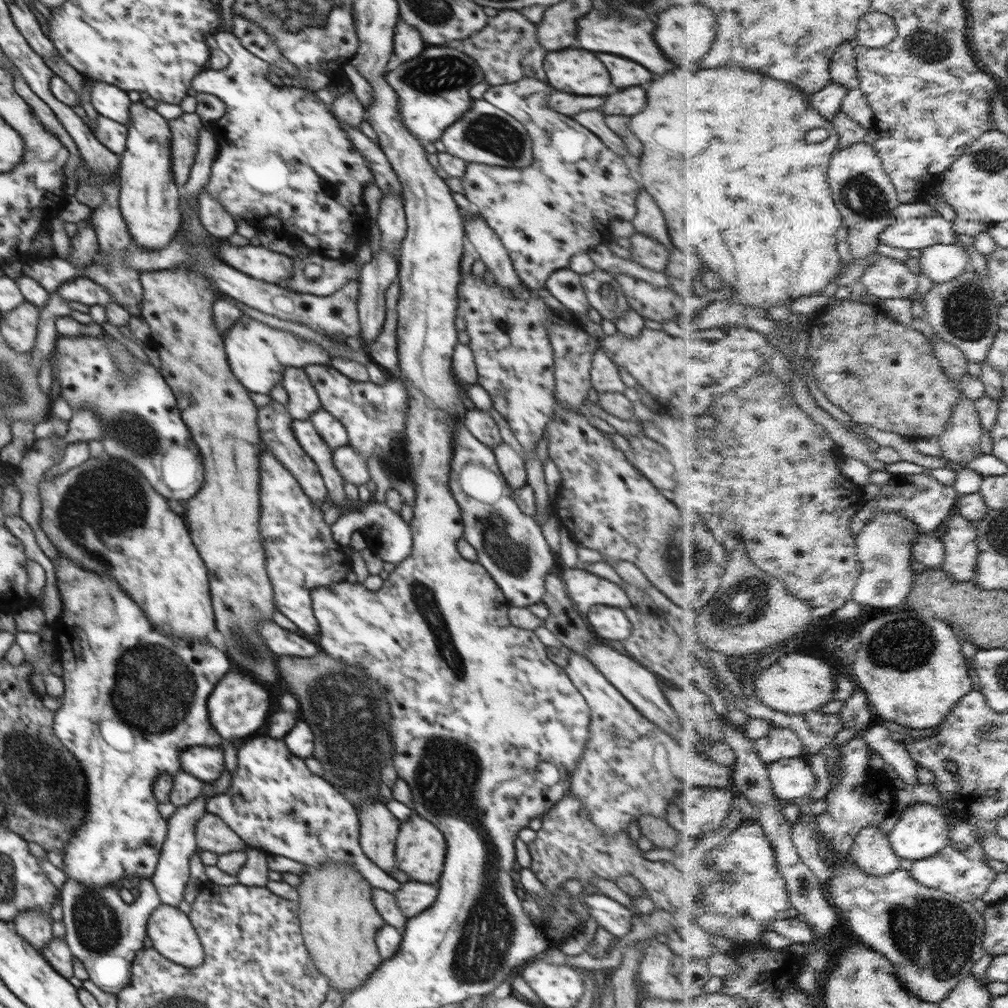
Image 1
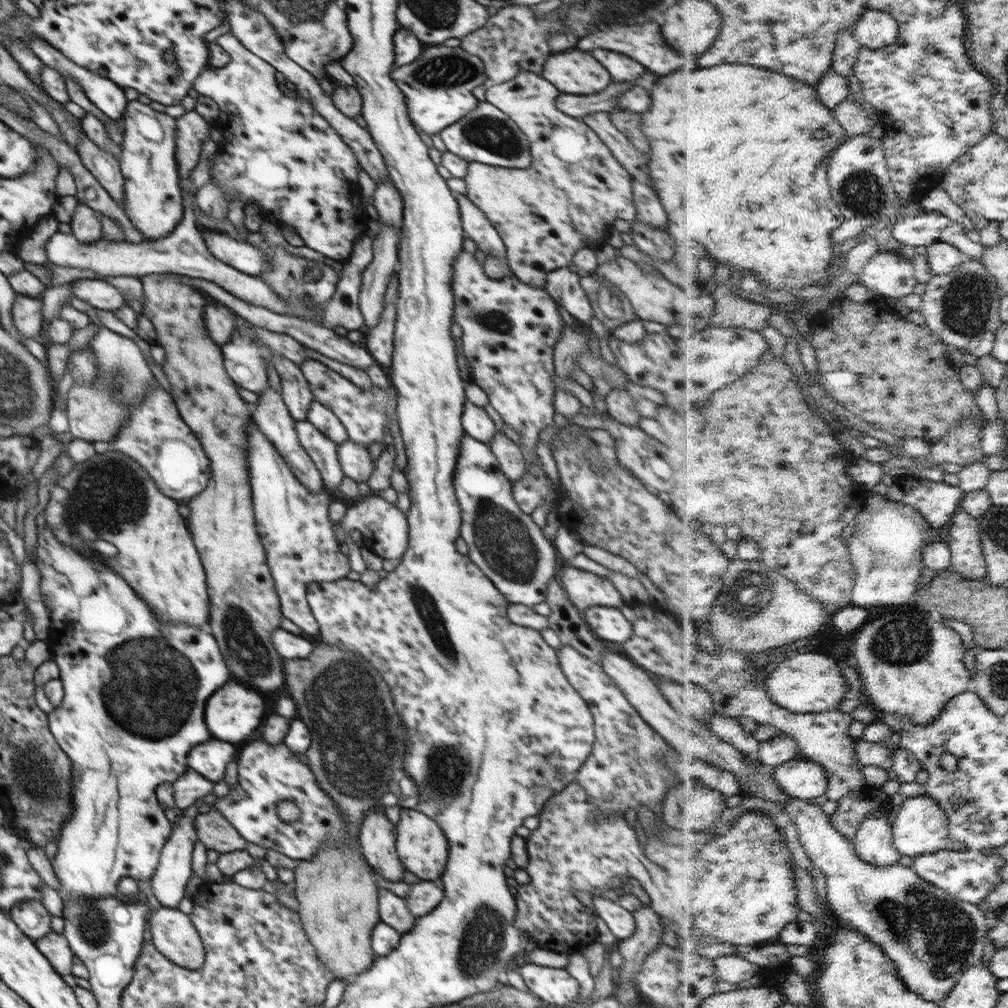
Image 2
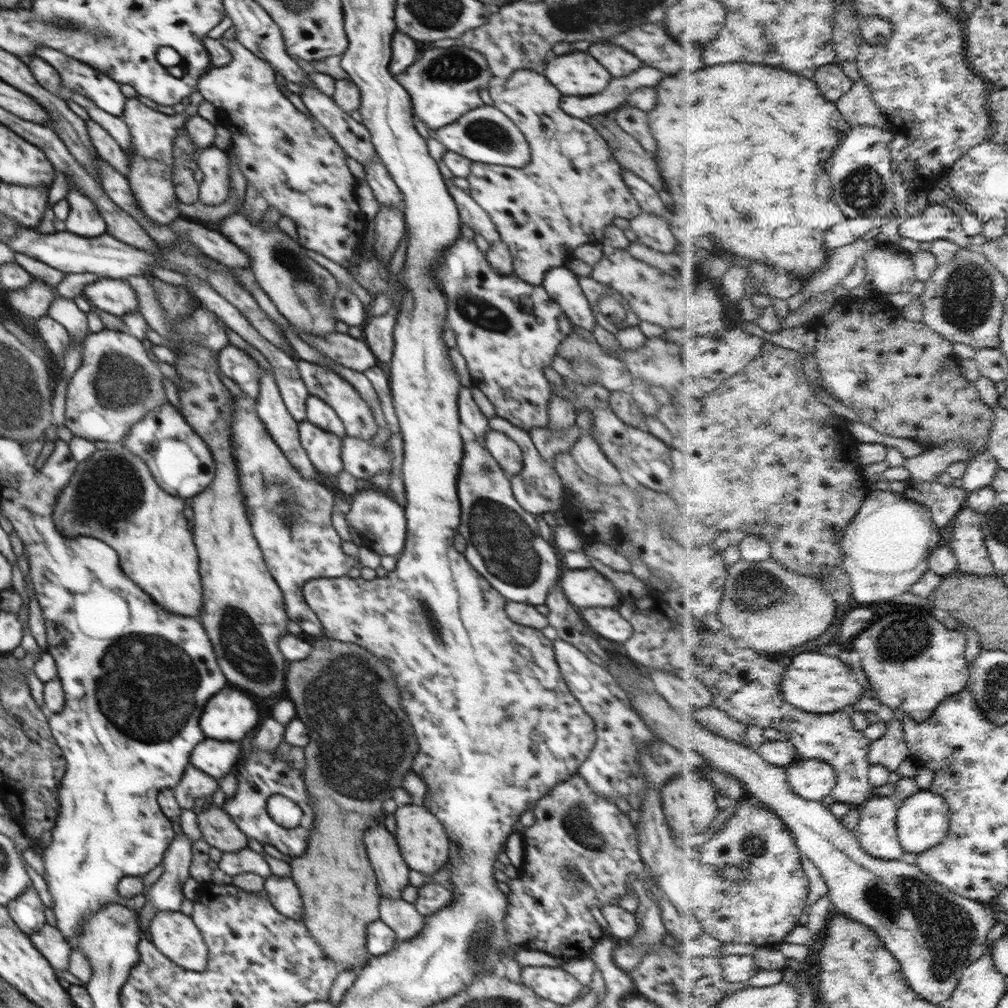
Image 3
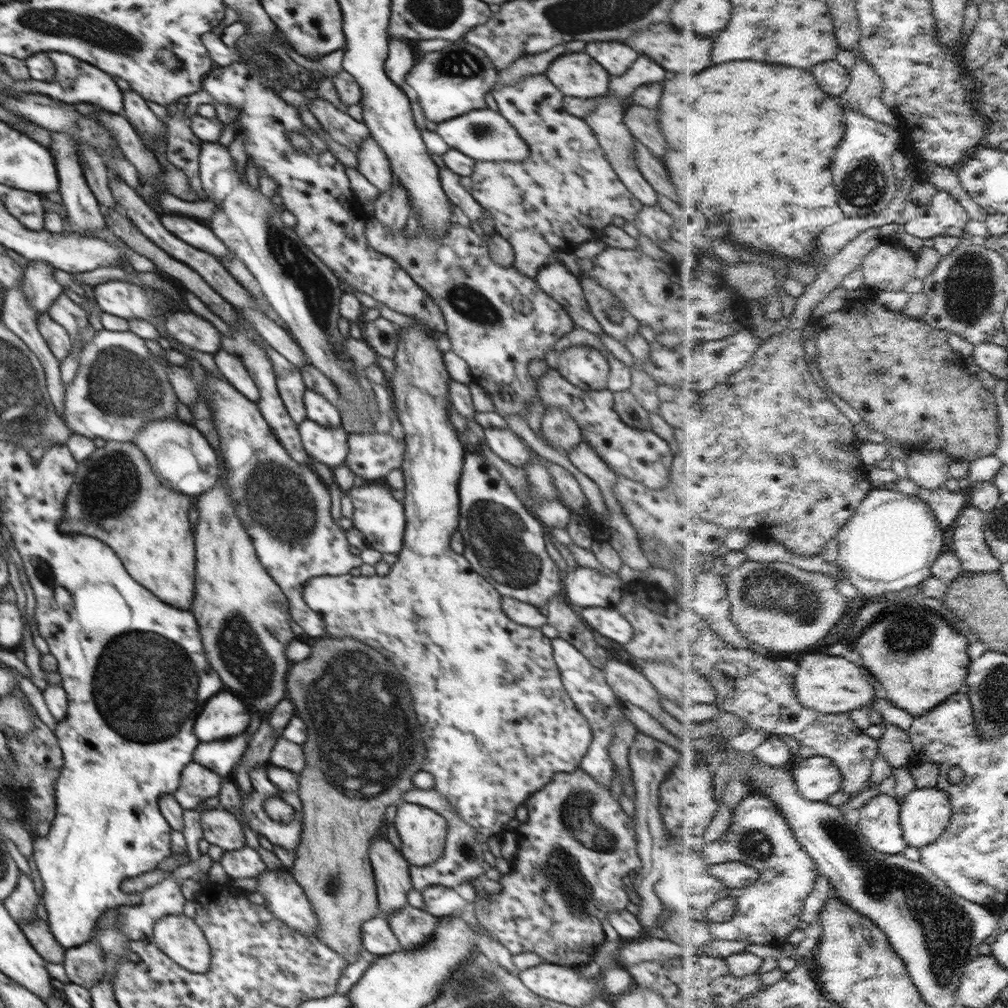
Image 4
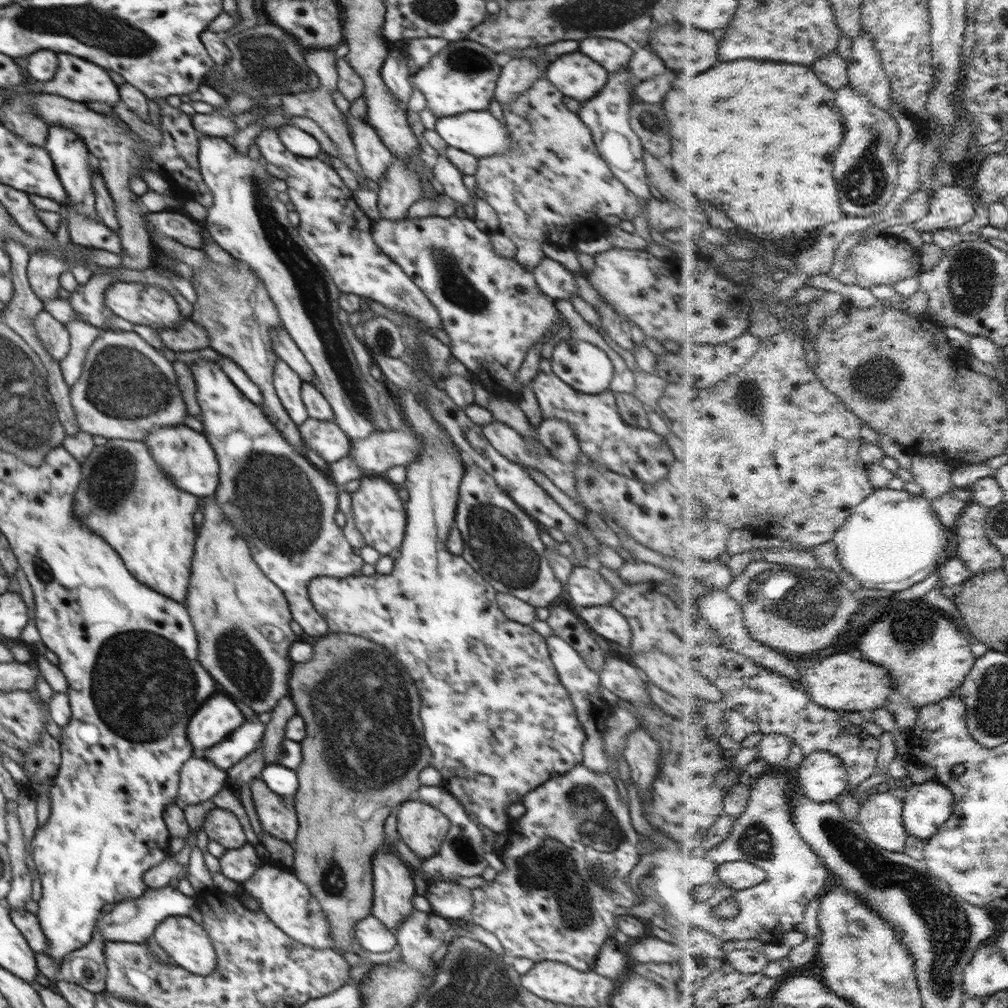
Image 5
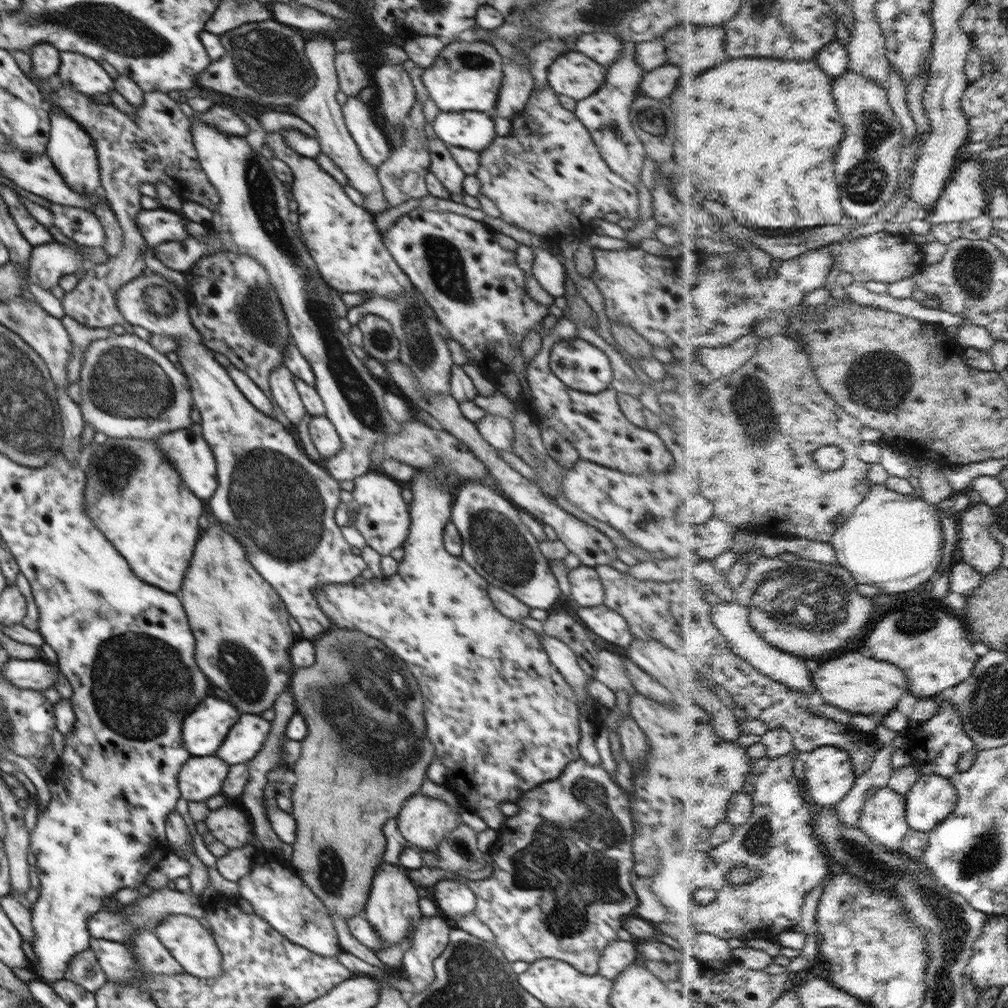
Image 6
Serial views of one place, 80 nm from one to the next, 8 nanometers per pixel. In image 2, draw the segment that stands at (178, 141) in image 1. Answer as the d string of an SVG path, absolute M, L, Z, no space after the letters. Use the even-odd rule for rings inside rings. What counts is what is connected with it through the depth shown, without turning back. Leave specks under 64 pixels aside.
M195 110L175 119L177 129L174 149L177 153L179 178L186 178L201 158L204 141L210 139L210 127L204 117Z

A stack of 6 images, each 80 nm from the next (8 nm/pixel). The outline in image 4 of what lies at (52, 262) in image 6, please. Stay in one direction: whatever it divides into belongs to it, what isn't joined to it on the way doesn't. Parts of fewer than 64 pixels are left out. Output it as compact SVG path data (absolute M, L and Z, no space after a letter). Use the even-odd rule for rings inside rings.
M32 261L23 271L22 291L38 315L47 312L63 294L63 287L54 279L54 270L44 261Z

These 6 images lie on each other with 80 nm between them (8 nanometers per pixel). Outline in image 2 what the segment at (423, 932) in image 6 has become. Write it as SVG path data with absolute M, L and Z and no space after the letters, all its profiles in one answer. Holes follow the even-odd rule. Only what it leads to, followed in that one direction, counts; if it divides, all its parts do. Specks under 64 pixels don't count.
M381 887L377 890L377 895L379 915L382 922L397 930L401 935L413 929L417 917L408 910L404 898Z

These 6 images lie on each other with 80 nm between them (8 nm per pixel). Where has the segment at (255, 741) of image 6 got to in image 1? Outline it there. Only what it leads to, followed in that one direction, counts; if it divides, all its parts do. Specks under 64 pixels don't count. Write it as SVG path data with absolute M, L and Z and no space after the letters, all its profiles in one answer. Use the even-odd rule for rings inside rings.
M224 746L191 747L181 754L182 771L204 782L215 782L225 768Z

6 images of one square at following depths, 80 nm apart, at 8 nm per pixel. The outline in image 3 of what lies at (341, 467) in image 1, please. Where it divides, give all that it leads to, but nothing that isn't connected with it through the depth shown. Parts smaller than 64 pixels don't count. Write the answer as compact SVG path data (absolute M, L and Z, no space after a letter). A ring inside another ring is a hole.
M345 435L342 439L341 459L344 471L349 472L356 478L364 478L368 480L382 470L388 470L390 472L393 457L392 455L388 457L385 451L385 446L382 447L380 445L372 445L369 440L354 438L348 435Z

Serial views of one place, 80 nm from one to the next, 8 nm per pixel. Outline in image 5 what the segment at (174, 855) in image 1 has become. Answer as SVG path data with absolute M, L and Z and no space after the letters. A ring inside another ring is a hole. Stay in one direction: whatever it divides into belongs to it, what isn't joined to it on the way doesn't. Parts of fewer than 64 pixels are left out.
M170 885L158 889L147 888L142 896L120 901L113 906L112 911L101 914L97 918L95 930L98 929L106 941L144 943L152 938L159 922L166 917L188 916L194 906L194 897L188 897Z

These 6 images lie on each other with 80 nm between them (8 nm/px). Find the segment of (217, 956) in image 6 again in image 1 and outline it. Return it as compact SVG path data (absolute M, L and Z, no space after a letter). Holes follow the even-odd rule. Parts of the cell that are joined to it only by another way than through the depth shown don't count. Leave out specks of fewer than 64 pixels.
M161 903L149 916L147 935L153 948L176 964L194 968L204 962L204 949L188 915Z

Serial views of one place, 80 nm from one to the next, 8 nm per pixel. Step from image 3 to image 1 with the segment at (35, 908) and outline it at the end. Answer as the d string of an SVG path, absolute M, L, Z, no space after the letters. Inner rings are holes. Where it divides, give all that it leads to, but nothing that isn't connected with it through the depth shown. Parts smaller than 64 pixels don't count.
M25 910L25 912L19 912L12 923L17 933L42 953L42 949L54 937L52 922L52 917L39 910Z

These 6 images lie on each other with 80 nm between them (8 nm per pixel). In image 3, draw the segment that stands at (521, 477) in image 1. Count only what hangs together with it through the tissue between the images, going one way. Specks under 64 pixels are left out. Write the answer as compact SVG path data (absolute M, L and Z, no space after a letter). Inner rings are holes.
M490 429L484 436L484 445L509 477L520 474L523 452L516 441L504 433Z

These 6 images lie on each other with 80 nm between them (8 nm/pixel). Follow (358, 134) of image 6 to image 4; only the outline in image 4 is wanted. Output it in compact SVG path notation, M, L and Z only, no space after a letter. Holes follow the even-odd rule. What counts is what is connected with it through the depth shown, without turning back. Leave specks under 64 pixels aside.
M371 136L363 140L362 148L357 153L357 170L374 184L380 193L392 188L393 174L390 163Z

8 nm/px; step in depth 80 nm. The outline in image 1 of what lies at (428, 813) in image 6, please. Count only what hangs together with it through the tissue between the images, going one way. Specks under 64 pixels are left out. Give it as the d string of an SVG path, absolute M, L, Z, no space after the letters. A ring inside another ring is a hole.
M413 813L410 819L401 822L395 841L396 869L406 873L410 881L437 885L443 872L447 851L447 841L441 830L438 830L433 822L428 822L422 816Z

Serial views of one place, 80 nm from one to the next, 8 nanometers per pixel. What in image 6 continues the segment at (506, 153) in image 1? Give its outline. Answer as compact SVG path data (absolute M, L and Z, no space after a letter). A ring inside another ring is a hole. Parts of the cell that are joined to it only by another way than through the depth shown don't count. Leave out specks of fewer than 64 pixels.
M440 111L432 122L432 128L447 145L479 153L486 150L498 135L491 114L480 111Z

